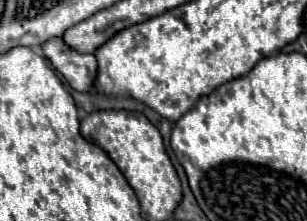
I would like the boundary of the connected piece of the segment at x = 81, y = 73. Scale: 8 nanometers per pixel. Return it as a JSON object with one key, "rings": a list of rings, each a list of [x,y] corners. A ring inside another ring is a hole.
{"rings":[[[59,36],[43,42],[41,50],[51,66],[65,76],[71,88],[79,92],[89,92],[93,88],[93,80],[97,74],[97,60],[93,54],[81,54],[73,50]]]}

